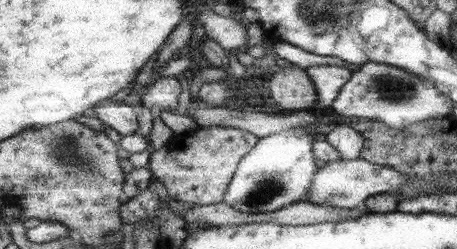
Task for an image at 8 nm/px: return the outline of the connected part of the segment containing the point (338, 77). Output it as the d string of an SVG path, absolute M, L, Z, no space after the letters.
M311 66L306 70L315 83L321 107L332 107L343 86L354 76L353 71L341 66Z

